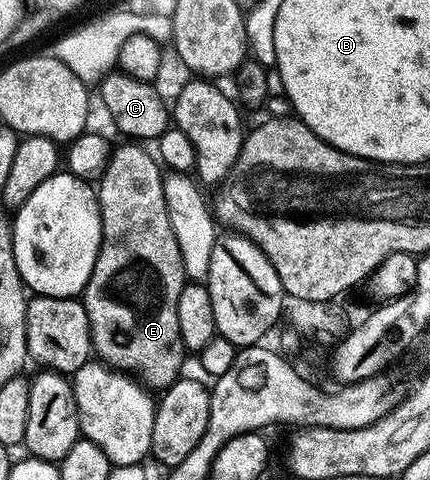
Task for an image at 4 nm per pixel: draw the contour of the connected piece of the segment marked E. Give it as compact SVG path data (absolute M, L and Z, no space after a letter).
M127 144L131 146L116 145L111 151L111 159L105 168L105 172L97 183L97 193L99 195L99 211L101 212L101 244L99 245L99 255L95 261L95 267L91 273L91 279L87 281L87 286L83 289L81 301L83 307L87 309L87 315L91 321L91 340L93 350L104 363L113 368L118 368L124 372L136 372L144 383L149 382L158 388L166 388L181 377L179 370L183 366L183 341L181 332L177 324L177 302L181 300L181 292L185 285L185 275L183 273L183 261L181 260L181 248L177 248L177 236L173 236L173 224L169 224L169 208L165 208L165 188L163 187L164 171L161 163L154 153L146 150L143 144Z

